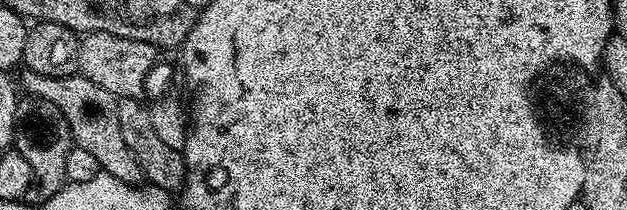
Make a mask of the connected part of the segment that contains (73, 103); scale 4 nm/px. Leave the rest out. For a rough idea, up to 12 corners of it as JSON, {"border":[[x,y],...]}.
{"border":[[26,71],[102,173],[142,179],[119,130],[118,97],[80,74]]}

